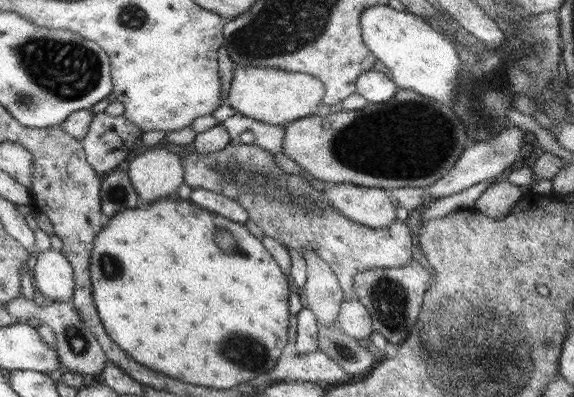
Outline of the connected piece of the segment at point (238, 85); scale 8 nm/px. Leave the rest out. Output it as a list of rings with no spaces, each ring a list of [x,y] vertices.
[[[249,66],[235,67],[227,100],[228,105],[234,108],[237,114],[270,125],[286,125],[297,119],[313,115],[317,107],[321,105],[323,95],[325,95],[325,86],[323,86],[317,77],[311,76],[310,74],[290,73],[289,71],[271,67]]]

